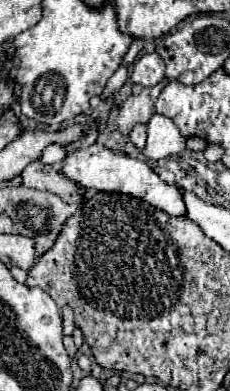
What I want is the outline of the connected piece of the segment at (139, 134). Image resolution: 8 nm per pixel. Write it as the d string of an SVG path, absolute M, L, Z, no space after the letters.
M135 124L131 134L129 134L129 140L137 146L137 148L143 148L145 146L145 138L147 138L147 128L143 124Z

